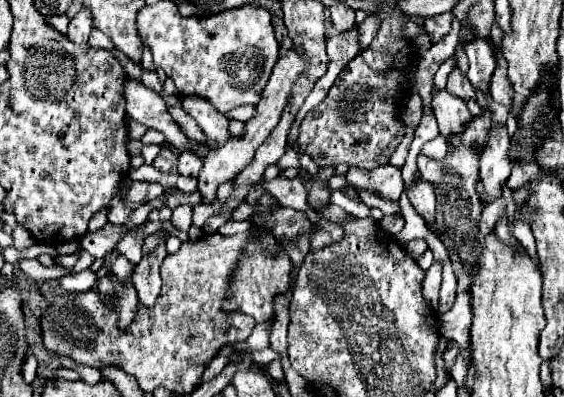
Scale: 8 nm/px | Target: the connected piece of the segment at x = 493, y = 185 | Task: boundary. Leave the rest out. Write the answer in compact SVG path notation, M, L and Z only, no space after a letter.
M493 122L487 146L483 148L483 154L481 154L481 182L487 192L487 196L481 198L483 206L499 198L501 184L511 174L511 162L509 162L507 150L509 150L507 126L501 122Z

